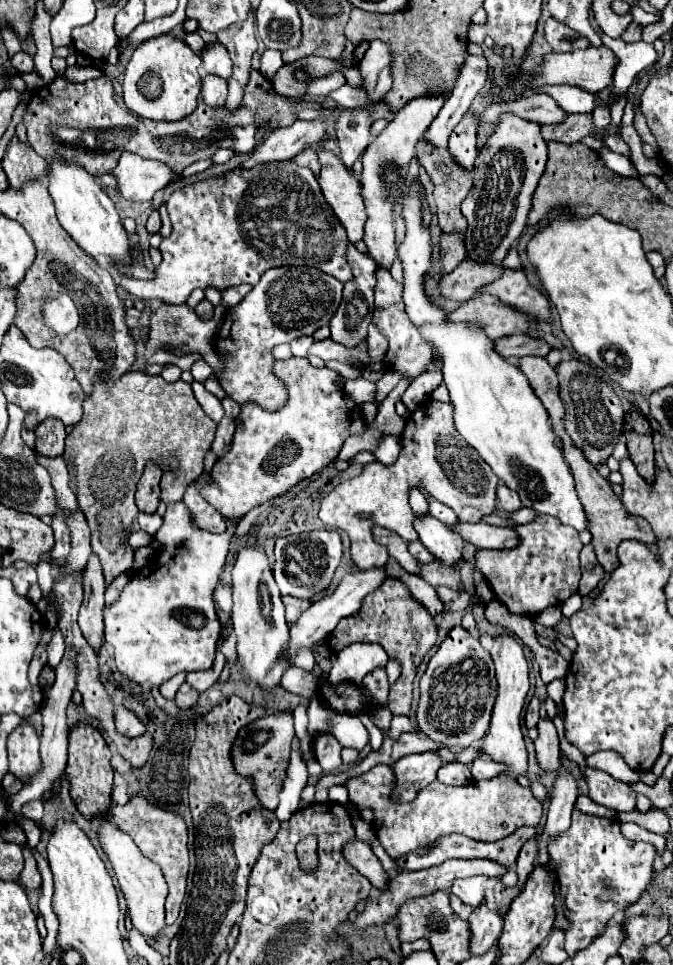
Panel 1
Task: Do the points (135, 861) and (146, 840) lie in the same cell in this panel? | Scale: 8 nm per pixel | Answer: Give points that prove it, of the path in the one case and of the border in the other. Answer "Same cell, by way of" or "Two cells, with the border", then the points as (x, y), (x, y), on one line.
Two cells, with the border (111, 812), (112, 821), (134, 840), (138, 849), (144, 854), (144, 857), (160, 866), (169, 889), (165, 900), (165, 920), (167, 924)

